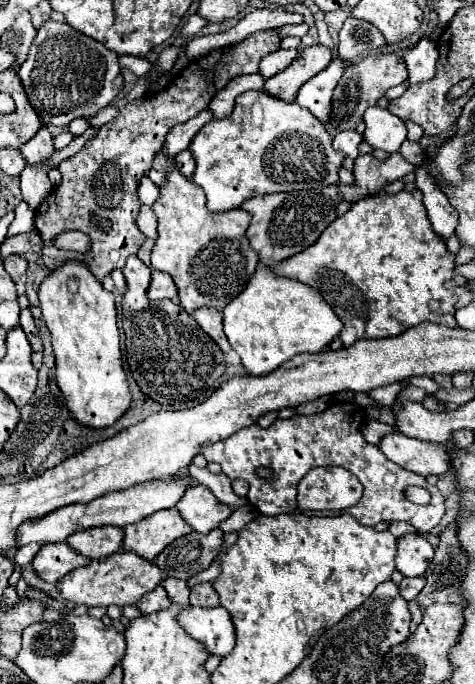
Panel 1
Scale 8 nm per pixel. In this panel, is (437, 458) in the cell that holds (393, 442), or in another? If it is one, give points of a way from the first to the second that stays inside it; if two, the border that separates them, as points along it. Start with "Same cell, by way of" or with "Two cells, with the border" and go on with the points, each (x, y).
Same cell, by way of (409, 447)

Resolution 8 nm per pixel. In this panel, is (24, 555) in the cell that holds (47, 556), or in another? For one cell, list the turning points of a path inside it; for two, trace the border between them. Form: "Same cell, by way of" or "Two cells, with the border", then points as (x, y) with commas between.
Two cells, with the border (31, 565), (32, 561), (34, 560), (34, 557), (36, 557), (38, 551), (40, 551), (40, 549), (42, 549), (44, 545)

